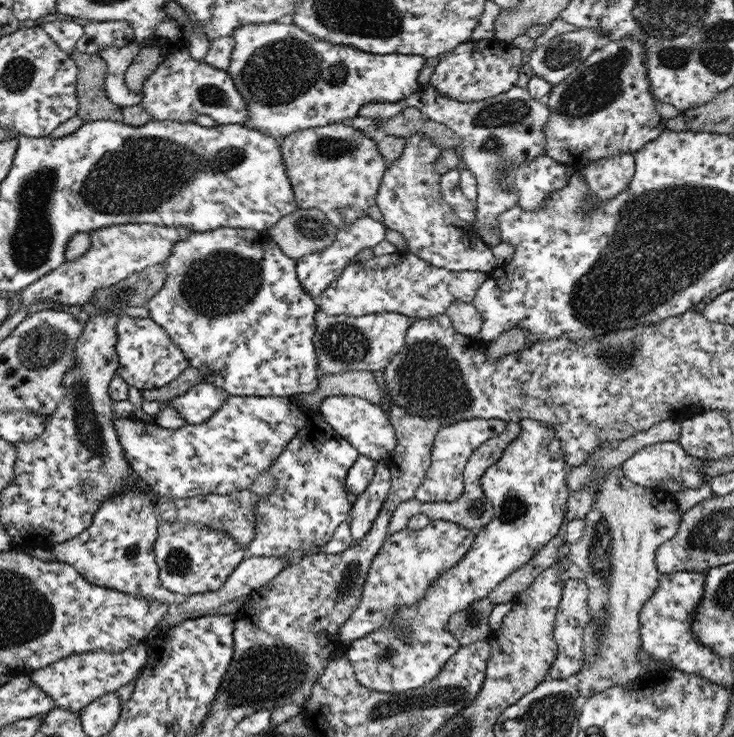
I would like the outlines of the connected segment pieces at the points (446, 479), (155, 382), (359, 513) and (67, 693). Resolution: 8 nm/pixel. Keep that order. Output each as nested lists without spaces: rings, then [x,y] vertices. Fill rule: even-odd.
[[[469,418],[441,426],[434,437],[431,465],[422,484],[416,489],[414,499],[422,502],[454,502],[463,493],[463,470],[472,453],[483,443],[498,436],[507,422],[497,418]]]
[[[124,314],[116,324],[118,342],[115,344],[118,366],[117,373],[128,383],[129,387],[150,390],[160,388],[172,382],[189,367],[185,354],[172,341],[168,332],[150,317],[135,318]]]
[[[378,461],[377,467],[366,490],[358,496],[350,510],[348,523],[351,528],[352,539],[360,542],[372,528],[374,519],[388,496],[391,487],[391,472],[386,462]]]
[[[145,643],[127,646],[123,651],[115,653],[100,649],[72,654],[62,660],[52,662],[44,668],[31,671],[28,676],[33,683],[40,686],[52,698],[56,707],[78,713],[97,698],[110,692],[115,693],[122,686],[133,682],[146,666],[147,645]]]

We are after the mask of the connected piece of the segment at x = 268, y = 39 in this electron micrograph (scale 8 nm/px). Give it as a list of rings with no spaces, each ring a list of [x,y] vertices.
[[[288,21],[239,26],[234,29],[232,39],[235,45],[227,73],[249,106],[246,126],[278,140],[297,130],[354,118],[362,105],[376,101],[394,103],[408,98],[419,89],[418,77],[427,60],[416,54],[372,54],[353,46],[328,42]]]

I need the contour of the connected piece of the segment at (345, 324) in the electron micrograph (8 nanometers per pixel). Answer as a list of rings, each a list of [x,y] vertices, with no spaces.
[[[318,308],[314,315],[316,332],[312,336],[317,356],[318,381],[322,374],[340,374],[349,370],[382,370],[404,346],[406,332],[413,324],[410,317],[397,312],[367,315],[329,315]]]

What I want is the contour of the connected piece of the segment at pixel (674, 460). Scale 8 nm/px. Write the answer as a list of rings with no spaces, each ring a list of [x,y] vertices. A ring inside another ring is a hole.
[[[678,441],[674,442],[657,442],[650,446],[645,446],[642,450],[633,454],[628,460],[625,460],[620,466],[624,476],[629,478],[634,484],[639,484],[643,488],[658,489],[659,484],[669,478],[675,478],[682,482],[683,489],[696,488],[709,480],[709,477],[701,471],[705,464],[701,458],[689,455]]]

